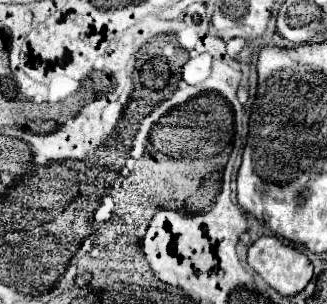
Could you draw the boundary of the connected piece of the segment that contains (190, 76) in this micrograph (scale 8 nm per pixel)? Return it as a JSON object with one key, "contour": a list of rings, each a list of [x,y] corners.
{"contour":[[[200,54],[190,58],[184,68],[182,68],[182,80],[186,82],[202,82],[210,76],[210,66],[212,66],[212,58],[208,54]]]}

